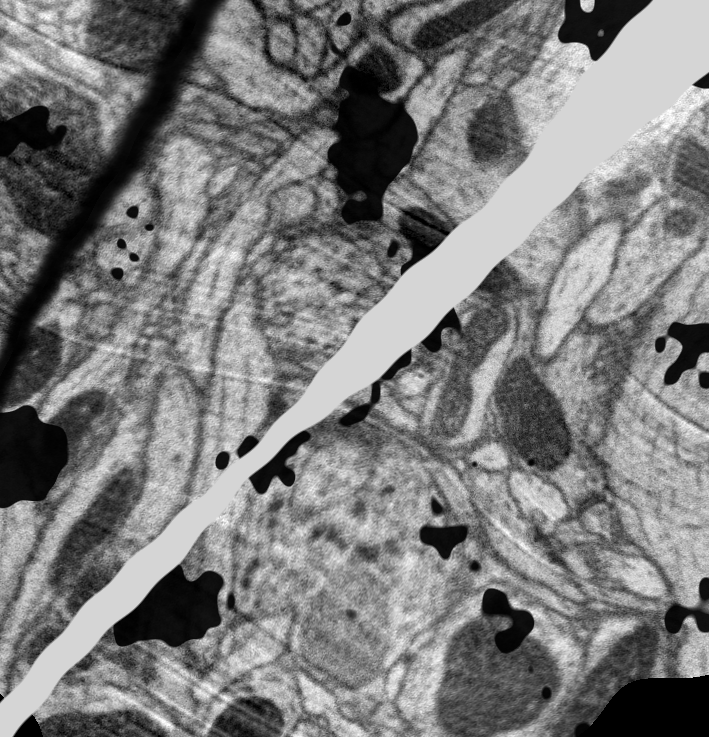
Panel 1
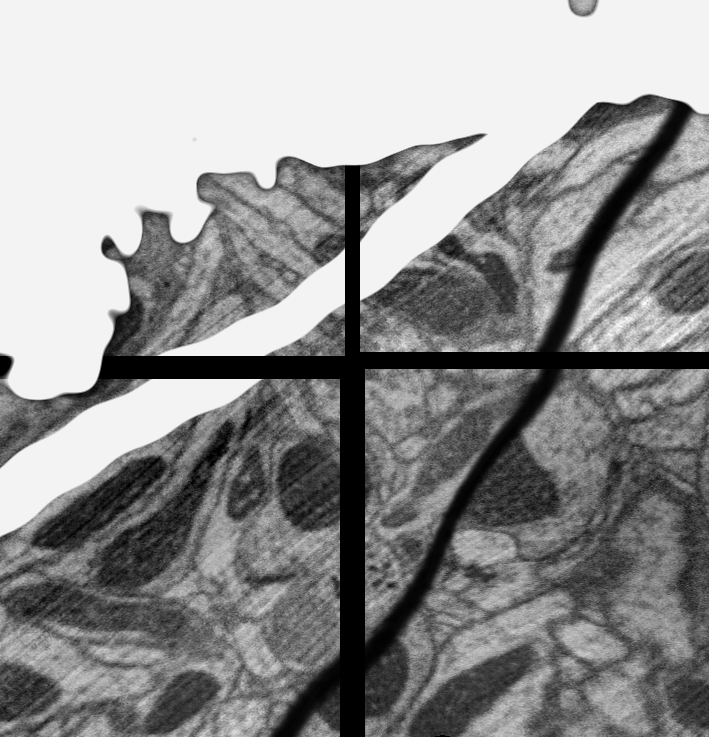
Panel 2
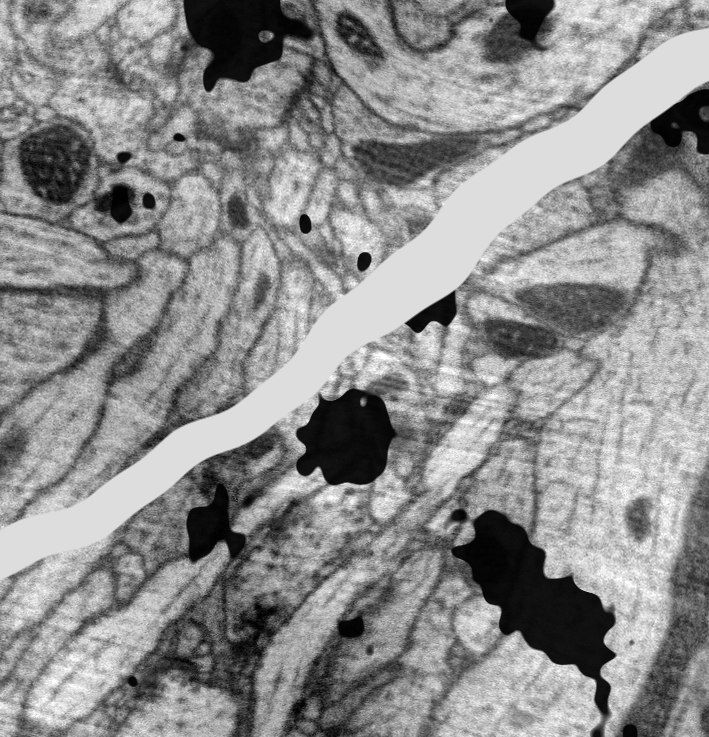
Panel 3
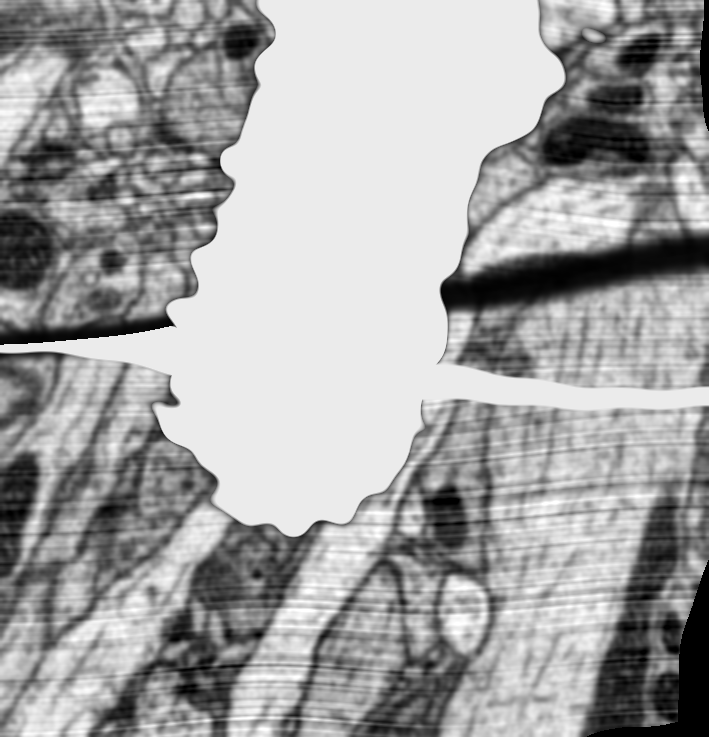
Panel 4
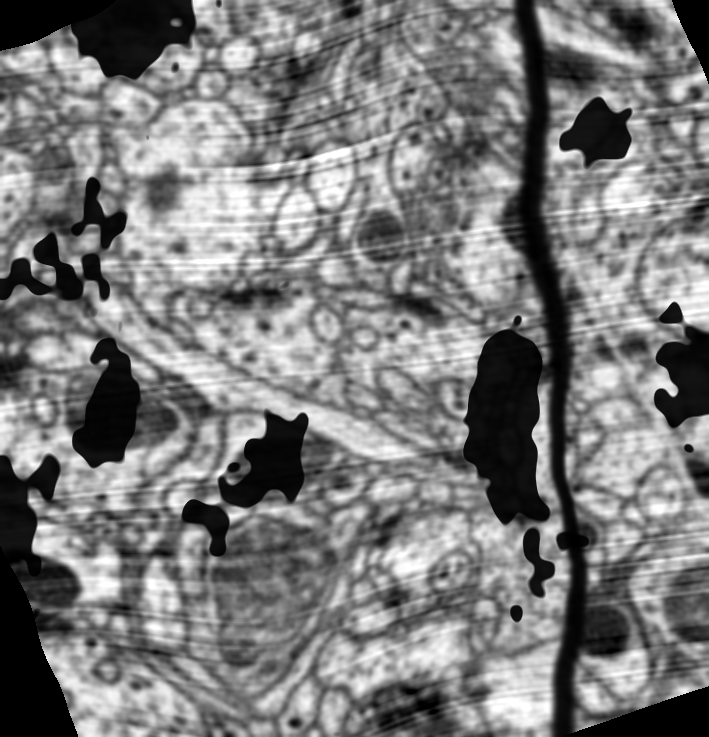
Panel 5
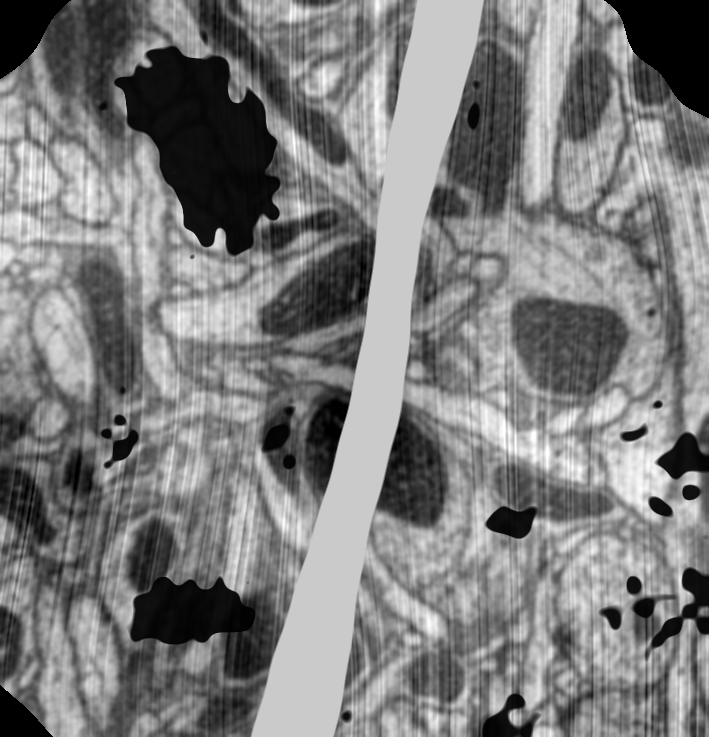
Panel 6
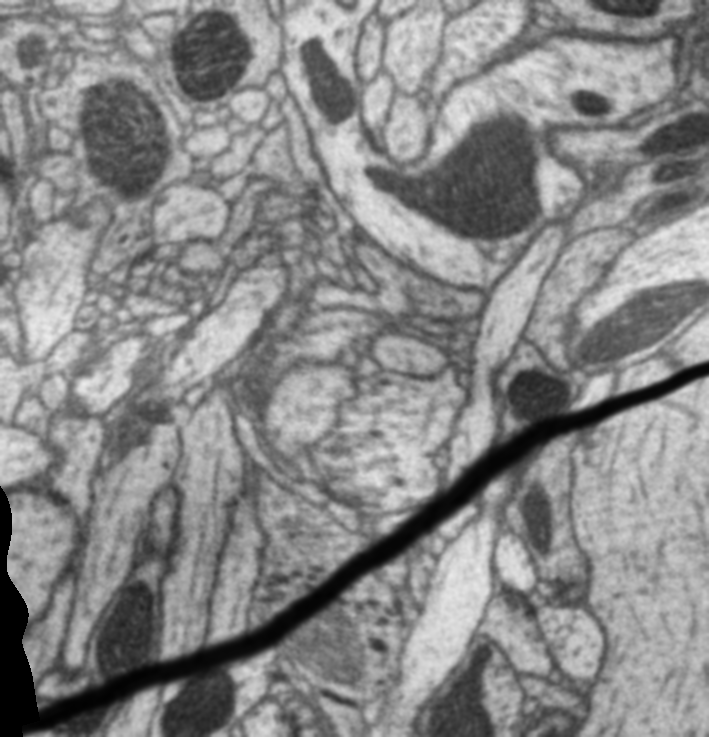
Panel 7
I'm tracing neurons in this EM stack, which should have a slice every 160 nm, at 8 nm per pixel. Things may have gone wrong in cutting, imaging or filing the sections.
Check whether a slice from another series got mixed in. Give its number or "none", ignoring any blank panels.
5

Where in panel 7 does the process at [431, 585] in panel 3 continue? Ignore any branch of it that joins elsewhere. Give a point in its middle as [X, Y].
[477, 719]

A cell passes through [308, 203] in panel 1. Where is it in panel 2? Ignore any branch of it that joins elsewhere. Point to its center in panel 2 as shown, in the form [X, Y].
[326, 199]

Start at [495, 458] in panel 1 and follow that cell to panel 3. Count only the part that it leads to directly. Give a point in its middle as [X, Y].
[390, 497]

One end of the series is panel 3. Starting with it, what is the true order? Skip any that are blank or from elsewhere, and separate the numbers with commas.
3, 4, 7, 1, 2, 6

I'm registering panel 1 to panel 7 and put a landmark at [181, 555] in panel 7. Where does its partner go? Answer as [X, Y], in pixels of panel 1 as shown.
[144, 503]

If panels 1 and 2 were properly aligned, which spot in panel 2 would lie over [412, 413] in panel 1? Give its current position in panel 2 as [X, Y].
[386, 487]

